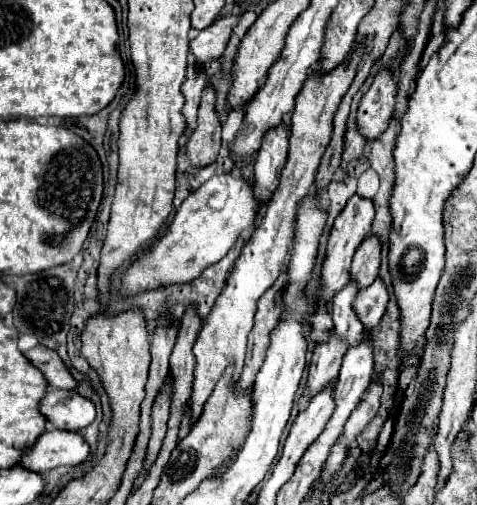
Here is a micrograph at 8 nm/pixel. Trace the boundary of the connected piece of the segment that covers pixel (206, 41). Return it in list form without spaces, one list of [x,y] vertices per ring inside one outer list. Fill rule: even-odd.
[[[226,15],[218,21],[214,21],[208,29],[200,31],[190,41],[190,53],[194,55],[194,63],[204,65],[204,63],[220,59],[230,35],[232,35],[232,29],[238,21],[240,21],[240,15],[236,15],[236,17]]]

